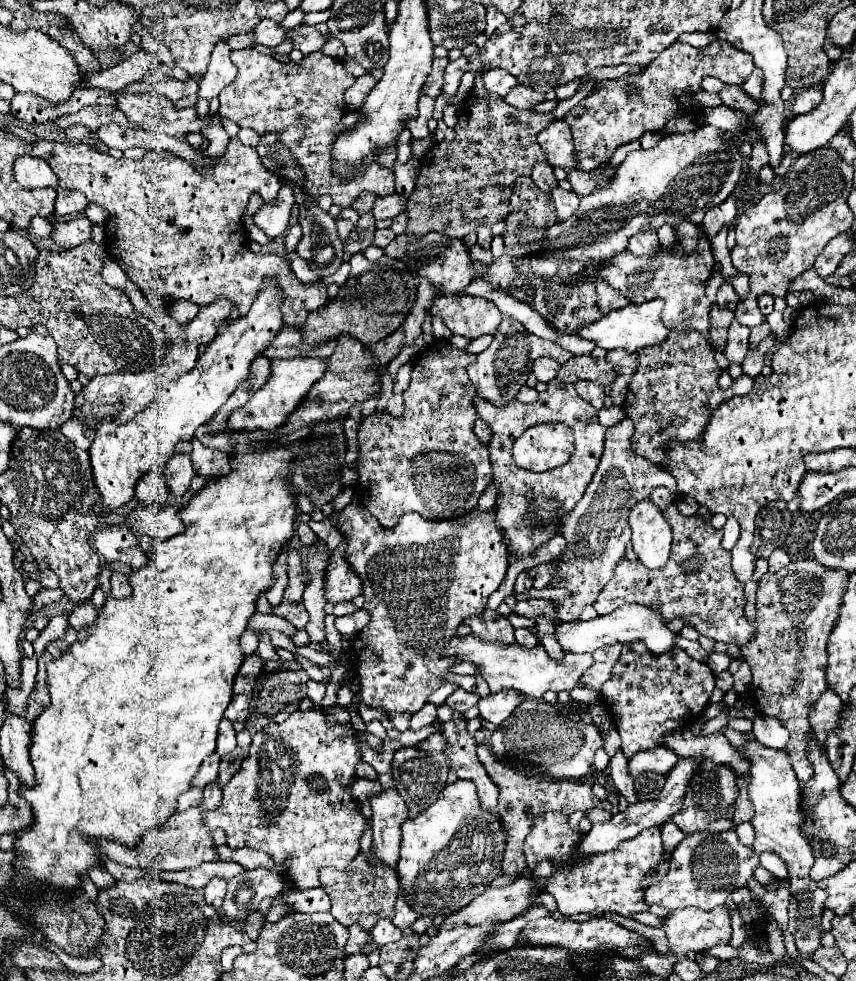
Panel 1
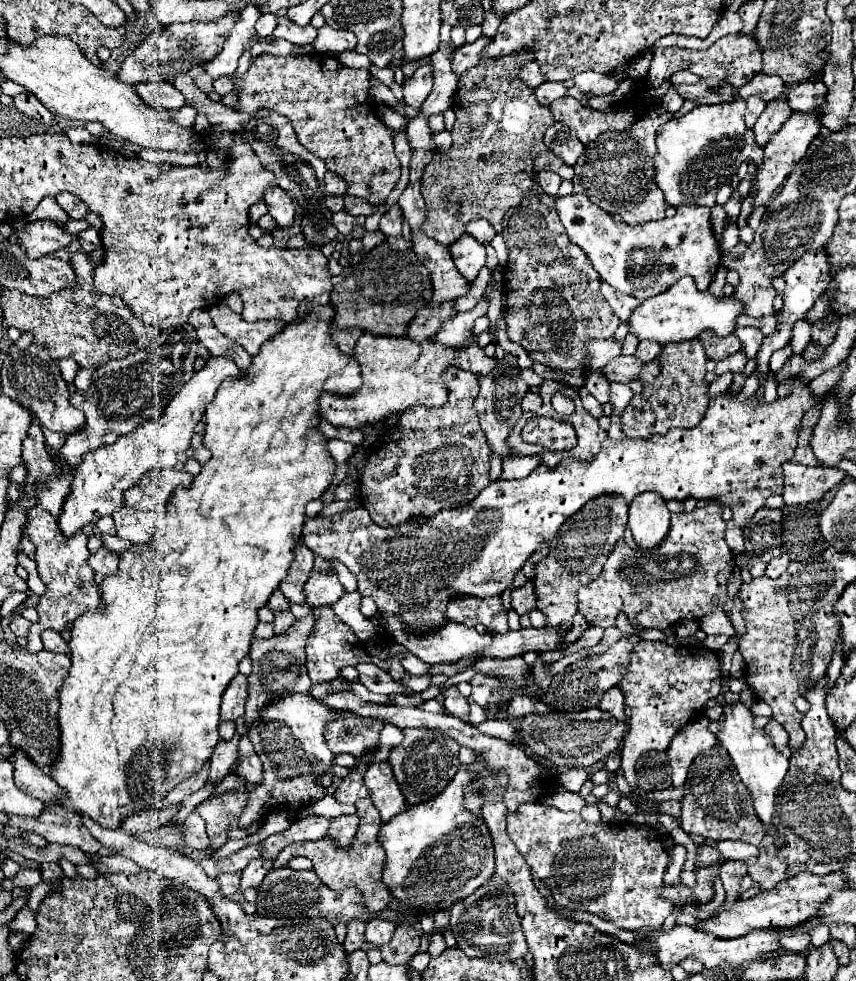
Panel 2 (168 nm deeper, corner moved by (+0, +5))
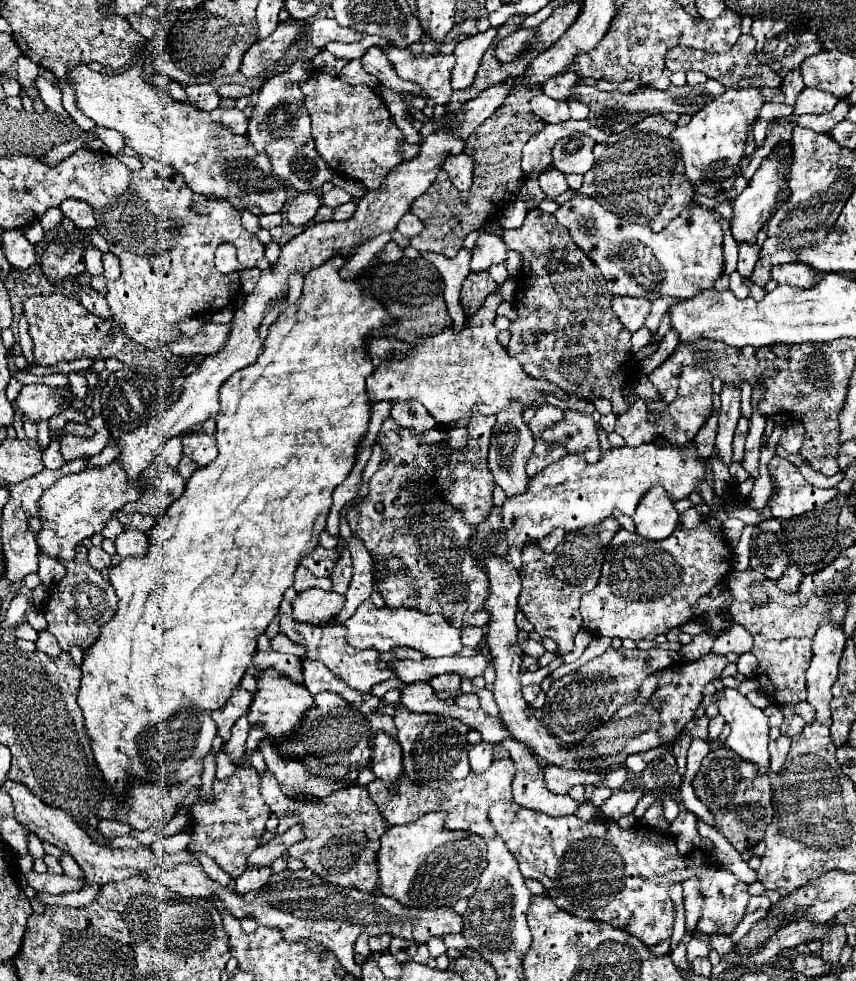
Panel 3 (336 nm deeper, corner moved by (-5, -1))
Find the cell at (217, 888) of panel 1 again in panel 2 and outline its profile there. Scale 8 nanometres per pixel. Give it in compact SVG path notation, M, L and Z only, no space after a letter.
M224 873L216 877L216 881L220 885L220 893L224 893L224 897L232 897L240 885L240 873Z

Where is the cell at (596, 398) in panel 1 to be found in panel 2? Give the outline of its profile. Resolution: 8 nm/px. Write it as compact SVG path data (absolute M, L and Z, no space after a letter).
M582 385L580 389L578 389L578 393L580 393L580 399L582 399L583 407L597 419L603 416L603 406L596 401L596 397L592 397L590 393L588 393L588 389Z

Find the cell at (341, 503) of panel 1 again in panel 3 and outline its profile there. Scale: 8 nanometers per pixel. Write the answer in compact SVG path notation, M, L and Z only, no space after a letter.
M371 599L361 603L357 607L355 615L343 623L347 627L345 639L349 639L351 647L357 649L377 649L377 651L391 651L395 647L413 647L427 657L443 657L443 655L457 655L463 645L461 645L461 633L459 629L451 627L443 615L427 615L417 609L391 609L391 607L381 607L377 609Z

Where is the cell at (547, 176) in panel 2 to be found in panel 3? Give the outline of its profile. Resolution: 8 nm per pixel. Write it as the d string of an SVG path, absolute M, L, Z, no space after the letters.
M547 169L539 175L539 185L543 189L543 193L555 197L555 195L561 195L569 189L567 185L567 179L565 179L565 173L557 171L557 169Z

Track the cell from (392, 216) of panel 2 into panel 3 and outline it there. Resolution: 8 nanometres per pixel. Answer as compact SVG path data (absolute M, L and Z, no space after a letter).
M413 213L403 215L401 223L397 225L397 231L401 231L401 233L407 235L407 237L415 237L415 235L419 235L423 229L425 229L425 225L423 225L421 219L417 219Z

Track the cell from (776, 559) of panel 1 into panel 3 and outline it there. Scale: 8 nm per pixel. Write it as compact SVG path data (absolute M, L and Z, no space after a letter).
M791 565L785 575L777 581L777 587L781 587L781 591L785 593L797 593L797 587L801 585L801 579L803 579L803 571L797 569L795 565Z

